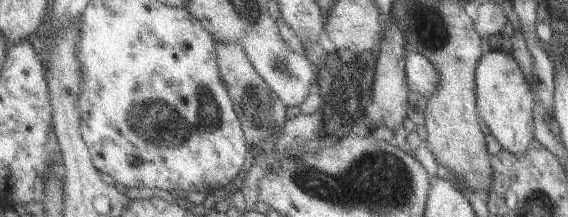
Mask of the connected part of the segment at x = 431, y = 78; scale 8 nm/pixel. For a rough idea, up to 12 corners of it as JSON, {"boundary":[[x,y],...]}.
{"boundary":[[409,48],[404,74],[410,91],[425,98],[438,84],[433,64]]}

